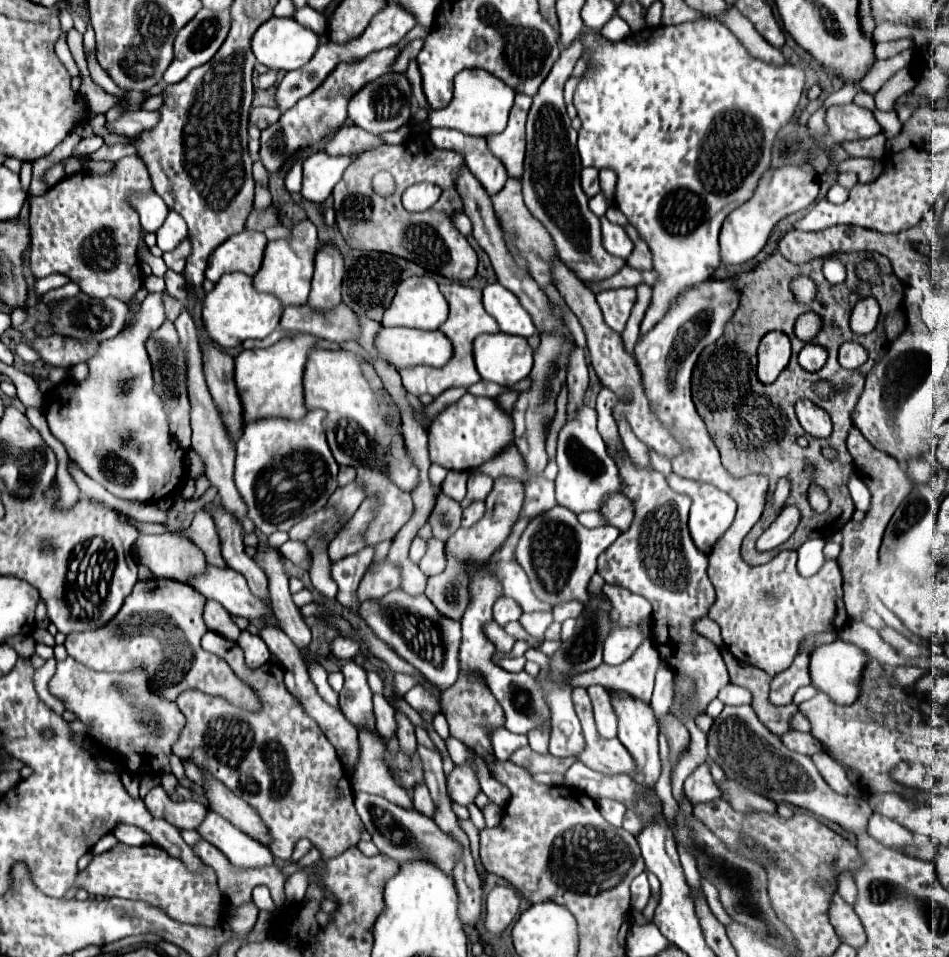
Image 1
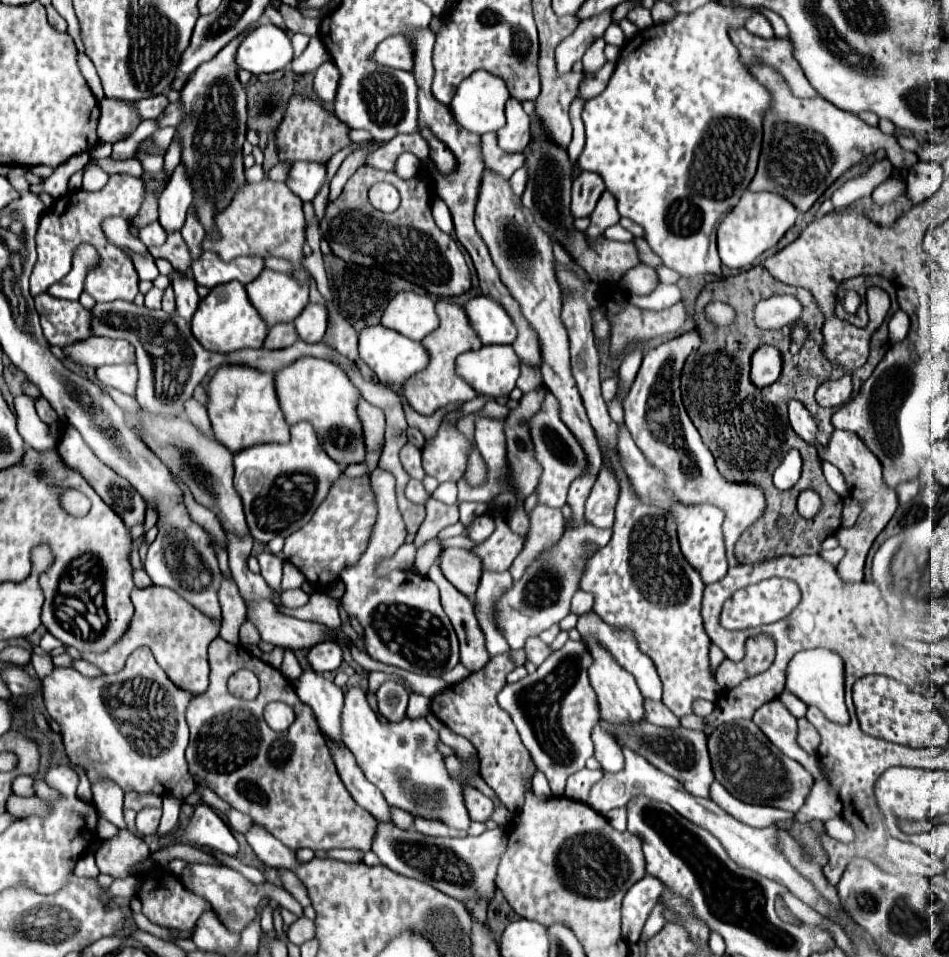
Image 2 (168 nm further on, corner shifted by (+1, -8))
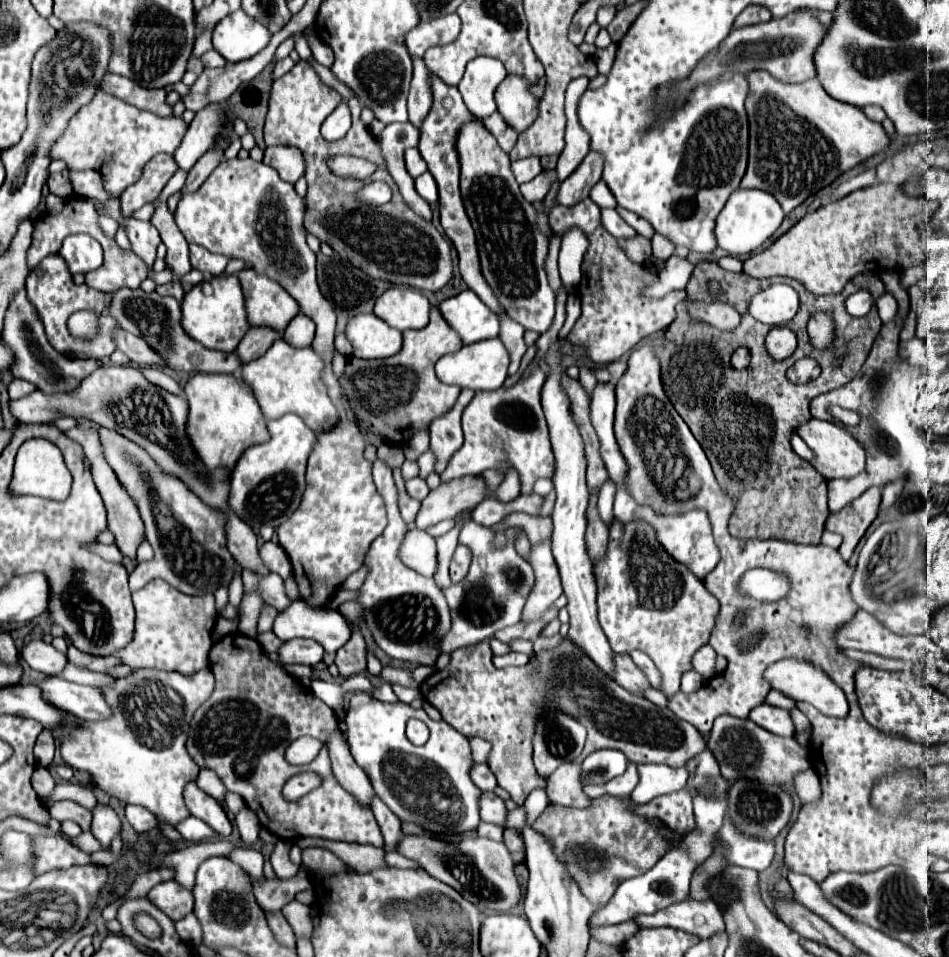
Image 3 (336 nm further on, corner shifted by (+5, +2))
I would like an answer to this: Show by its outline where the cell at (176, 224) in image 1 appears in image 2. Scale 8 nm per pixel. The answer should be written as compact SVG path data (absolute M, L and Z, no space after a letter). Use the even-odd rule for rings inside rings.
M179 166L169 186L159 196L159 224L165 232L179 232L187 220L187 212L191 208L193 192L189 192L189 180L185 180L185 170Z

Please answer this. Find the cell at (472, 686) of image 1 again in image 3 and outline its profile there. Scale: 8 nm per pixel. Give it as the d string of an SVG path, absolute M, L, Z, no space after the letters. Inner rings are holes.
M490 638L481 640L473 646L465 646L461 650L455 650L451 654L449 664L443 670L435 670L425 682L423 682L423 696L427 698L429 704L433 704L443 720L451 724L455 730L459 730L465 736L479 736L487 742L493 744L493 750L489 754L489 768L497 776L497 782L503 790L511 794L511 800L517 802L519 806L525 802L529 792L535 788L547 788L547 778L541 778L533 766L533 732L535 724L541 714L551 712L551 710L561 710L563 714L573 716L577 722L581 722L587 728L587 742L583 748L583 754L577 758L577 762L583 762L585 756L589 756L595 750L611 748L619 750L627 756L629 762L635 764L667 764L673 768L685 766L687 760L697 756L703 750L703 738L701 734L685 720L677 718L669 708L659 708L653 702L645 700L643 696L631 694L625 688L621 688L613 678L609 678L595 662L583 652L577 650L577 646L569 640L563 638L555 648L537 652L537 664L525 664L525 666L515 666L515 668L503 668L497 670L491 662L493 652L490 648Z

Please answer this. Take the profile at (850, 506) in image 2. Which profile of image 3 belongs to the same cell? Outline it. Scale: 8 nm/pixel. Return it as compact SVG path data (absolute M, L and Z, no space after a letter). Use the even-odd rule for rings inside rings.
M889 274L889 282L887 282L887 290L897 298L897 314L891 322L885 322L883 328L881 328L881 346L877 346L877 338L873 342L873 348L861 368L861 374L851 380L849 384L845 384L843 388L837 388L833 392L827 392L827 394L819 394L811 400L809 404L809 412L813 418L817 420L831 420L831 416L827 414L827 406L831 404L837 404L841 408L847 408L847 410L853 410L861 416L861 422L855 426L855 428L849 428L847 432L853 434L853 438L857 438L857 442L863 446L865 450L865 480L829 480L827 482L827 488L829 488L829 510L831 512L837 512L841 510L845 504L849 504L853 498L861 496L867 488L871 486L885 486L889 482L895 482L895 480L901 480L905 476L905 470L901 466L901 442L899 440L905 440L905 436L915 436L919 438L921 442L921 430L913 428L911 424L907 424L905 420L895 420L895 434L891 430L891 420L895 416L895 402L891 398L891 392L895 392L895 386L897 386L897 380L899 380L899 374L903 372L905 364L901 362L897 350L899 350L899 330L901 330L901 324L909 312L909 296L907 296L907 290L903 290L899 286L899 278L897 274Z

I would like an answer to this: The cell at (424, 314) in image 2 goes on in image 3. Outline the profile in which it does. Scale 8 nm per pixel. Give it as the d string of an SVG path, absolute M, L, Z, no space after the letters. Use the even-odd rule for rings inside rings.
M389 288L375 302L375 316L385 320L389 326L403 330L421 330L429 324L429 300L413 288Z

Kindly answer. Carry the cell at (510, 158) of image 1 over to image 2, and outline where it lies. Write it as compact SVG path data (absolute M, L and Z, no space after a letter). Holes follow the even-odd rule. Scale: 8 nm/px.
M509 98L505 116L507 116L507 124L505 124L505 128L501 128L497 132L499 148L503 148L505 152L521 154L521 152L525 152L525 148L531 140L531 130L529 130L531 118L523 112L521 102L513 100L513 98Z

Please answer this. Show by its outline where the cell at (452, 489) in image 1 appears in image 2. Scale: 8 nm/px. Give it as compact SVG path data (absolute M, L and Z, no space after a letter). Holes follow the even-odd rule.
M455 482L439 484L439 488L433 492L433 496L445 504L457 504L457 484Z

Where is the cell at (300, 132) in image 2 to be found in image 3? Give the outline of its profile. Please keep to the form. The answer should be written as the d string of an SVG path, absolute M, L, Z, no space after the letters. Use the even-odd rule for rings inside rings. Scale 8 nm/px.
M305 60L295 62L295 66L285 76L275 80L269 96L269 110L265 120L265 144L297 146L305 158L307 232L317 236L321 242L327 242L341 258L349 260L353 266L357 266L371 278L429 292L443 288L453 276L449 242L437 232L437 228L431 222L425 222L421 216L413 214L409 206L405 206L405 200L401 198L391 174L385 168L381 146L377 144L369 128L361 122L361 102L357 98L349 100L353 126L345 138L337 142L327 142L319 134L323 120L337 108L339 102L341 96L333 88L325 86L317 72L313 70L313 66ZM333 154L351 154L377 164L377 170L369 176L369 180L387 182L393 190L393 198L377 208L359 204L355 200L355 192L365 182L335 176L325 164L325 158Z

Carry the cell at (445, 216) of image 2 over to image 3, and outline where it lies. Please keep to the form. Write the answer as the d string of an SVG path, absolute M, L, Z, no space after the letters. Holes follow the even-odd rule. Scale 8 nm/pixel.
M425 172L425 174L421 174L421 176L415 178L415 188L417 188L417 192L419 192L429 204L437 202L437 186L435 186L433 176L431 176L429 172Z

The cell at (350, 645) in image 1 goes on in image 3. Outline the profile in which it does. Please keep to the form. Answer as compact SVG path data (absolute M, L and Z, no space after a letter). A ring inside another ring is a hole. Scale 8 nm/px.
M287 640L281 644L281 648L277 650L279 662L285 664L305 664L305 666L315 666L317 662L323 660L323 650L317 642L313 640Z

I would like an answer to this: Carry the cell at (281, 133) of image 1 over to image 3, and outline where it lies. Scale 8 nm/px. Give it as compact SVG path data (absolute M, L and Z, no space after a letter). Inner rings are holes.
M449 14L445 18L437 18L433 22L415 26L415 30L411 30L405 36L405 44L407 44L407 50L411 56L423 58L425 50L429 50L433 46L447 46L447 44L455 42L459 32L461 32L459 16Z

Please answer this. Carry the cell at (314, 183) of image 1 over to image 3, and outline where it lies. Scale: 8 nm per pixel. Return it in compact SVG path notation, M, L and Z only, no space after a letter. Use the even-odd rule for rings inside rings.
M267 146L263 164L275 168L281 180L295 184L305 174L305 162L299 148L293 146Z

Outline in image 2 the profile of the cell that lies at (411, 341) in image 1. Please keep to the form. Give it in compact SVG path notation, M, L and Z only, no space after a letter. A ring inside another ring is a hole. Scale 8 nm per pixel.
M381 324L373 326L373 328L365 328L359 334L359 356L367 362L367 366L377 374L379 382L383 382L385 386L389 386L393 392L401 394L405 382L417 374L423 372L429 364L429 352L421 342L413 342L403 334L397 334L391 328L385 328Z

